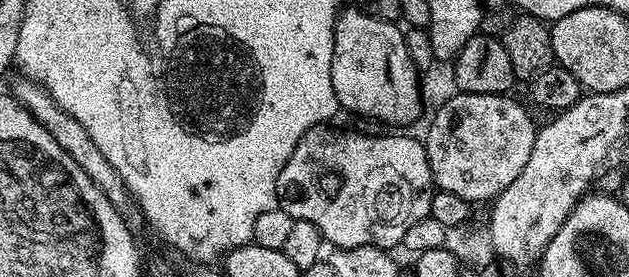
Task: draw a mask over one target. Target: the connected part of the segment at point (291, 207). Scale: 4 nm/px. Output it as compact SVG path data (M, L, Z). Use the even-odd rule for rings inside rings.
M328 124L310 128L302 140L298 140L294 152L290 152L290 160L286 160L276 185L279 209L297 222L314 224L325 243L337 250L377 246L379 250L391 251L392 246L399 247L410 224L416 224L432 213L434 183L423 141L404 134L408 132L347 134L332 128Z

